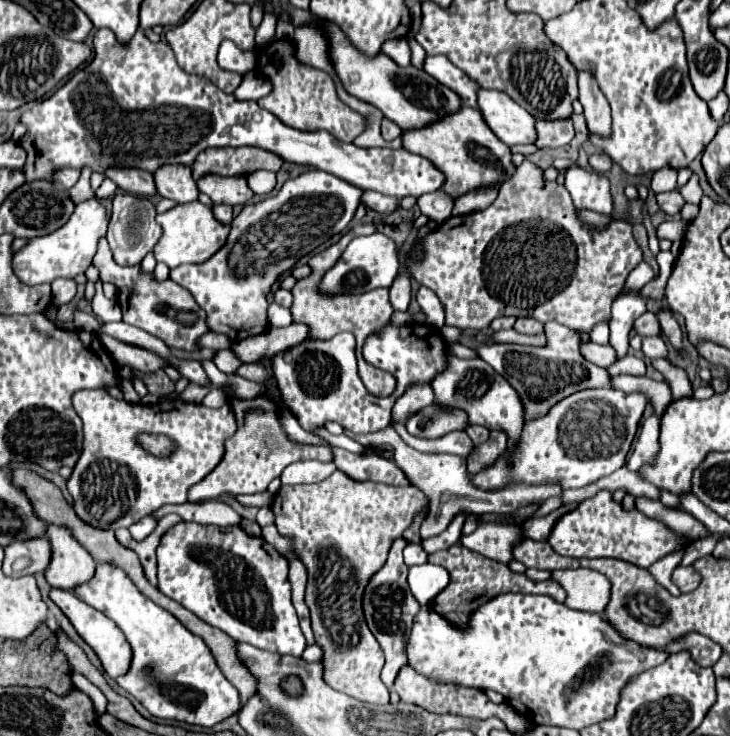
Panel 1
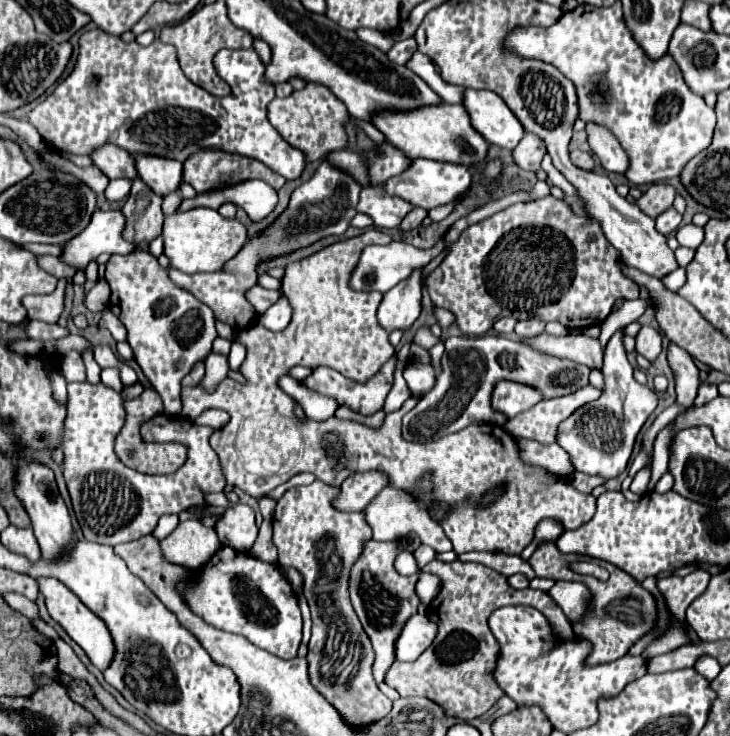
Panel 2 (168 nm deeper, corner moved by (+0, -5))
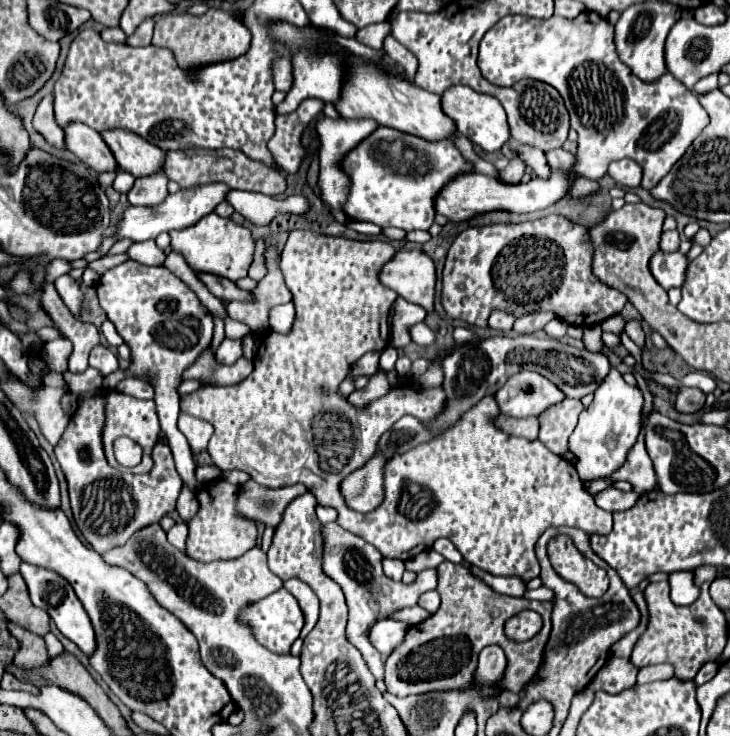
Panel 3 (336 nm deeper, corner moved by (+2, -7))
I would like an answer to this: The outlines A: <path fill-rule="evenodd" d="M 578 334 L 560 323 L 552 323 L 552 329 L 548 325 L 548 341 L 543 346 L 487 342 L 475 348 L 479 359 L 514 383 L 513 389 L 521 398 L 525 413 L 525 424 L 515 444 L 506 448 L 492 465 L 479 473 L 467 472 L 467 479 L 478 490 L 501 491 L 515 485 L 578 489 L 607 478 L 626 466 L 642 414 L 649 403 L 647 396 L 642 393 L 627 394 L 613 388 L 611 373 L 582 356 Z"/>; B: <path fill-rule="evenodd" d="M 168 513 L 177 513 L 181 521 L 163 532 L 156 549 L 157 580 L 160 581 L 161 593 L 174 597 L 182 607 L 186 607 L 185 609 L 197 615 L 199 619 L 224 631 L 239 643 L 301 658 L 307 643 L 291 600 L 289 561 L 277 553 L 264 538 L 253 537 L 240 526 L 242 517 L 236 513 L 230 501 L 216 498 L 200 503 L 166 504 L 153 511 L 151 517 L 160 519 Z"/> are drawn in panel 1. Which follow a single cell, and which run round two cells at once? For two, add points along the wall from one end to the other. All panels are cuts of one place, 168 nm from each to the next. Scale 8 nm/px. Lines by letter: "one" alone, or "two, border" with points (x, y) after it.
A: two, border (611, 387), (577, 390), (556, 402), (545, 415), (525, 422)
B: two, border (181, 520), (193, 520), (195, 522), (220, 524), (222, 526), (239, 526)

